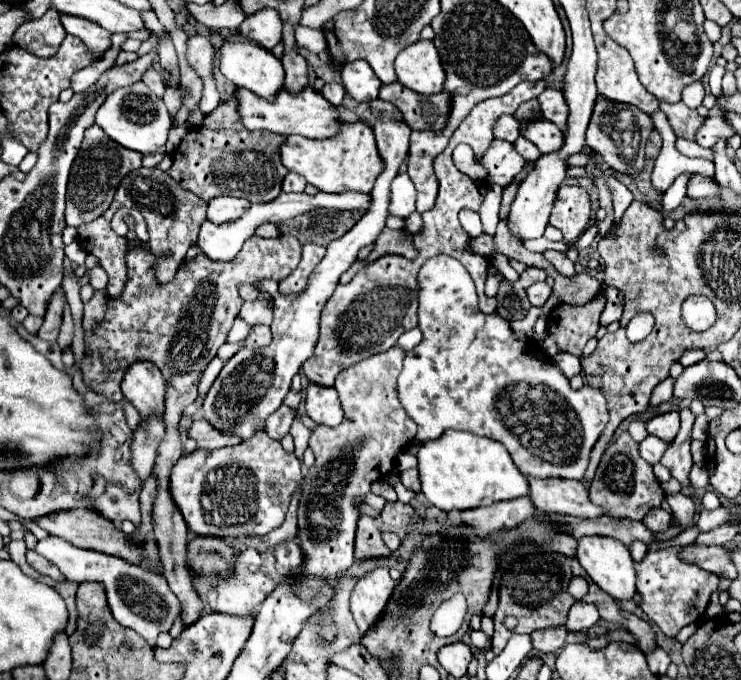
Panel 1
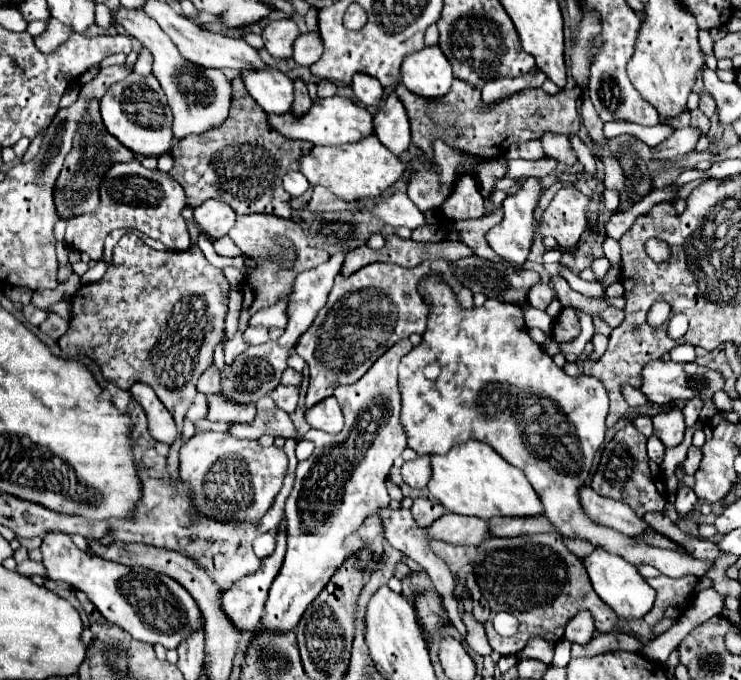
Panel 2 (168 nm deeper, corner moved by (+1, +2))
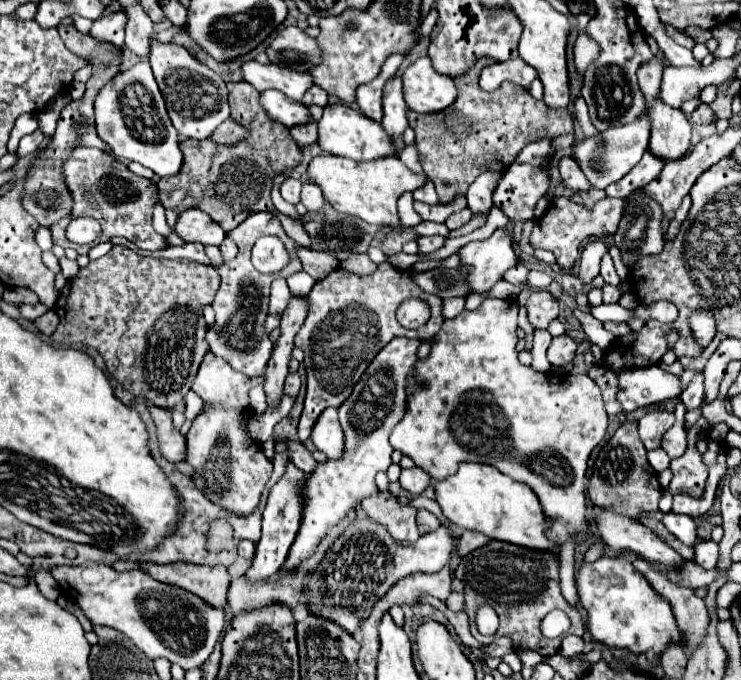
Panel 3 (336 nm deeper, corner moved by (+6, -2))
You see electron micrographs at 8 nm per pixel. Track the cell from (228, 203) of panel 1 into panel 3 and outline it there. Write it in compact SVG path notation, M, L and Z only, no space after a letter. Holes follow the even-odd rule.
M186 209L176 223L176 233L188 243L202 243L202 245L220 245L226 237L224 229L210 219L208 213L200 209Z

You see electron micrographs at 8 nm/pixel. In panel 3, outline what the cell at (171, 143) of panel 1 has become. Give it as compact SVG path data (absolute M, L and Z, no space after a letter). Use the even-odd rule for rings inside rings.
M152 35L150 65L178 135L186 139L198 139L198 141L208 139L216 131L216 127L230 117L230 107L226 99L226 83L222 81L218 73L214 73L204 63L194 59L184 47L176 43L162 43Z

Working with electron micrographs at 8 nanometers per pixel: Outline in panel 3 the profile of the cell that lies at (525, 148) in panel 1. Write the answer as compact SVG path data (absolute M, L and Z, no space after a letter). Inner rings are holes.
M550 139L534 141L522 149L522 153L516 157L516 161L506 169L504 179L500 181L498 189L494 191L494 205L498 205L510 219L534 219L534 207L538 199L546 193L550 177L542 171L542 161L550 153Z

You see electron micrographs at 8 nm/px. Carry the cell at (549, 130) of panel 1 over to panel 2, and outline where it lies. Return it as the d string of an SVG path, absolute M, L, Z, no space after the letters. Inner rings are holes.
M547 135L541 139L543 143L543 149L545 149L545 155L551 157L551 159L557 159L559 163L567 165L567 167L573 167L577 163L577 155L569 143L569 137L563 137L563 135Z

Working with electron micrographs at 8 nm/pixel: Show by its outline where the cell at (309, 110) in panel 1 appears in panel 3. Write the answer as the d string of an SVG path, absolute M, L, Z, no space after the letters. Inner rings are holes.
M334 103L324 107L324 115L318 123L318 141L322 151L330 155L342 155L354 161L370 161L376 157L388 157L394 155L394 143L388 137L388 133L382 129L380 123L374 119L368 119L360 111L344 105L344 103Z

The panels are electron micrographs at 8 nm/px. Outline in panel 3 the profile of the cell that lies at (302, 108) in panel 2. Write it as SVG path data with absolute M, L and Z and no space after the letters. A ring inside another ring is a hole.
M310 119L306 125L294 125L294 127L290 129L290 133L292 133L292 137L296 139L296 143L298 143L300 147L312 145L312 143L316 143L316 135L318 135L318 131L316 131L316 121Z

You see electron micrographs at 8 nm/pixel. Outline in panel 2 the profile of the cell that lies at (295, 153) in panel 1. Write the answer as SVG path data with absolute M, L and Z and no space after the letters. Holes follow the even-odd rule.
M375 135L365 137L363 141L359 141L359 145L313 147L311 153L303 157L301 165L301 173L307 177L311 185L323 185L343 201L379 197L401 179L405 169L407 163L401 157L393 155L385 145L381 145L381 141Z

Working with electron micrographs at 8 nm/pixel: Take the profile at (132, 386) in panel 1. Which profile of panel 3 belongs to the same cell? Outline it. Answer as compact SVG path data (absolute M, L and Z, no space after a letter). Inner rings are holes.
M148 407L150 415L156 423L156 433L158 433L158 443L160 443L160 453L168 459L168 461L184 461L184 453L186 453L186 439L180 431L174 429L172 425L172 417L168 411L160 409L160 407Z

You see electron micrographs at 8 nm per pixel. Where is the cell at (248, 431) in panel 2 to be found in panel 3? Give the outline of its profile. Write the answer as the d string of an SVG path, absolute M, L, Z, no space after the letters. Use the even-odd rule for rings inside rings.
M282 439L282 443L286 443L288 445L288 451L290 451L290 461L298 467L298 469L302 469L304 473L310 473L312 469L314 469L314 465L316 465L316 461L312 459L312 455L310 455L310 451L300 443L300 441L292 441L292 439Z

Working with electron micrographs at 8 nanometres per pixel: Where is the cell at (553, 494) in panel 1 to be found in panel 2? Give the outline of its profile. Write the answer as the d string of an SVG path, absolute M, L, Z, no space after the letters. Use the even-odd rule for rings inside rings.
M591 487L581 489L581 505L585 513L591 517L591 521L611 527L629 537L643 535L651 529L641 517L633 513L633 509L627 503L615 501L611 497L601 497Z

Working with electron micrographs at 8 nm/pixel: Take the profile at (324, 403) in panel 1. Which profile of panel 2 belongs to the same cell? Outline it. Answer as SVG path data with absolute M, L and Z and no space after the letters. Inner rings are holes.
M335 397L323 399L319 405L305 413L305 419L311 429L319 429L325 433L339 433L343 429L343 413Z

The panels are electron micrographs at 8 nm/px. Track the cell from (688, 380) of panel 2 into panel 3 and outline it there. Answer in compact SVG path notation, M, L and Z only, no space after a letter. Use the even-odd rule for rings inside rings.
M650 365L646 369L624 369L618 373L618 401L626 413L652 403L678 399L680 393L680 377L658 365Z

